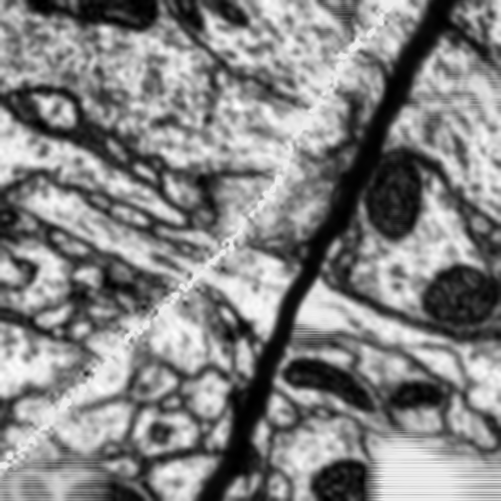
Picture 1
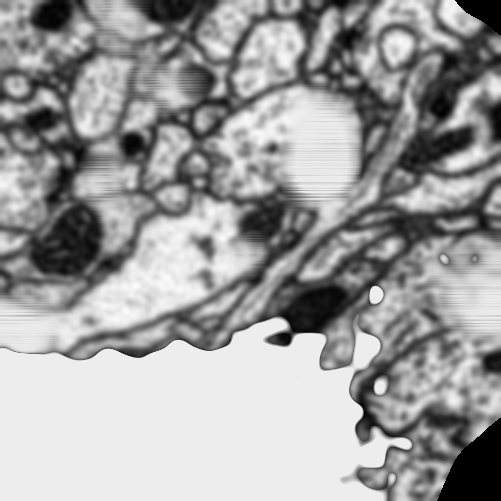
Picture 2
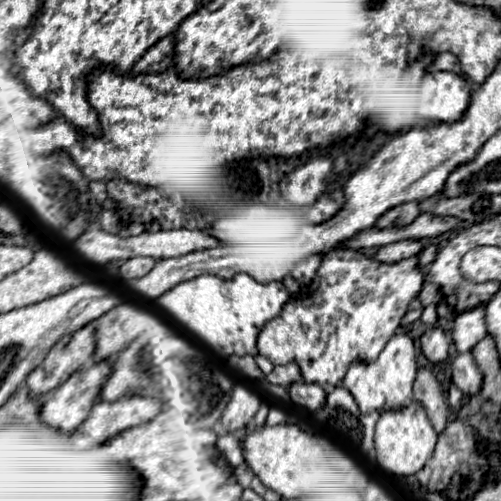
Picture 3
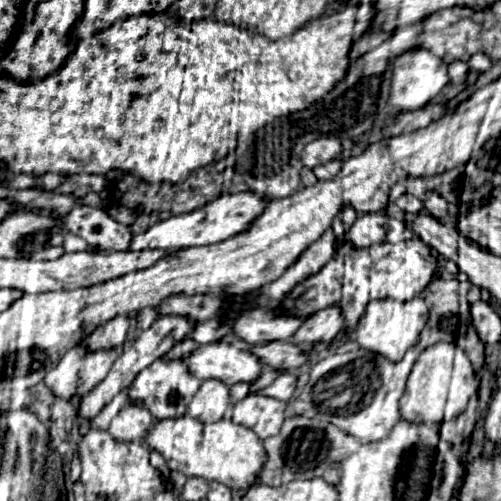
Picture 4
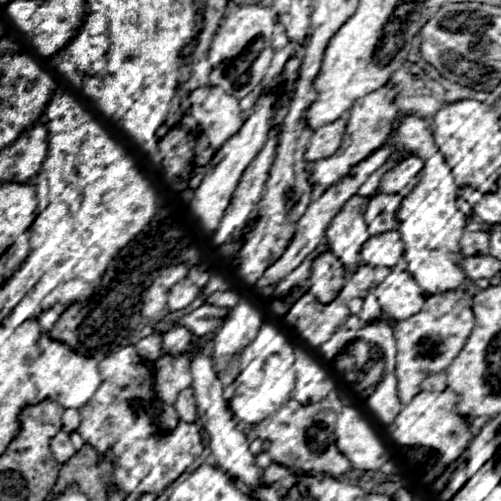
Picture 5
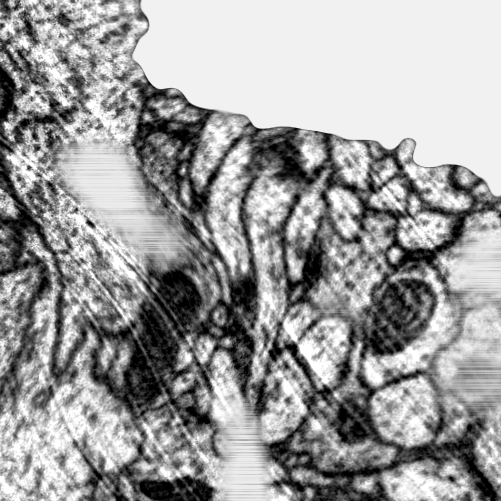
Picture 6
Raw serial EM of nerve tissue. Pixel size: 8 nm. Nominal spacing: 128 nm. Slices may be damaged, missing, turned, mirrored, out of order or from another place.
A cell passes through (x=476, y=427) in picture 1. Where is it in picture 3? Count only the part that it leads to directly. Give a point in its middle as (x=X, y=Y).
(x=67, y=355)

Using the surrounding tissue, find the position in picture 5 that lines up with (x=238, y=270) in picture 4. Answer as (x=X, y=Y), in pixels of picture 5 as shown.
(x=245, y=258)

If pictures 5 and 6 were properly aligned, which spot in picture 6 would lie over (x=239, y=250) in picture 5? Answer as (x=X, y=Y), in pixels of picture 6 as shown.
(x=255, y=218)

